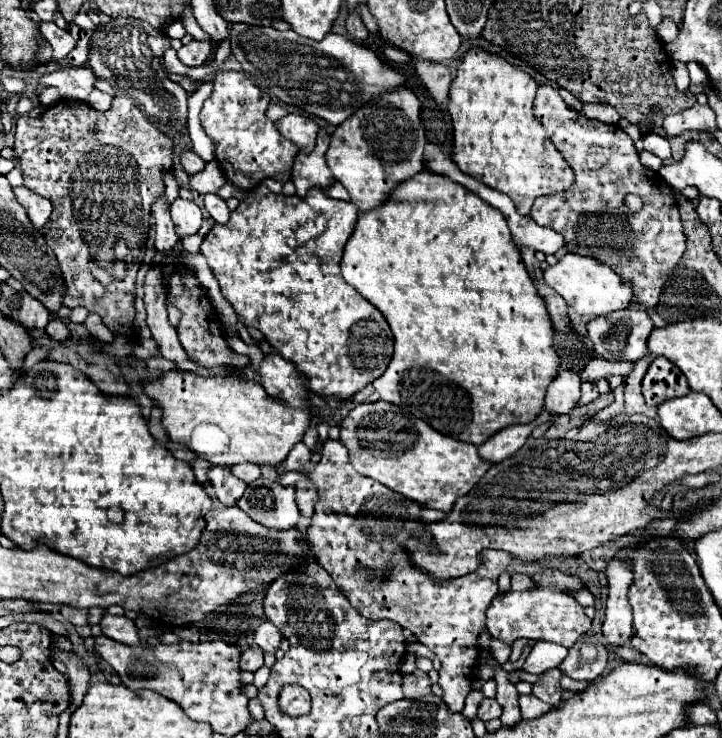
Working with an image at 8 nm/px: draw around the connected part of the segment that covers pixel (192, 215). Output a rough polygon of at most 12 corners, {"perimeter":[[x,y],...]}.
{"perimeter":[[193,200],[171,204],[179,238],[195,234],[203,222]]}

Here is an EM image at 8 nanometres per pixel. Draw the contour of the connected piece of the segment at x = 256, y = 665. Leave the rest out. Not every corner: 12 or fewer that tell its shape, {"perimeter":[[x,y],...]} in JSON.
{"perimeter":[[249,648],[241,654],[241,670],[255,672],[263,666],[263,650]]}

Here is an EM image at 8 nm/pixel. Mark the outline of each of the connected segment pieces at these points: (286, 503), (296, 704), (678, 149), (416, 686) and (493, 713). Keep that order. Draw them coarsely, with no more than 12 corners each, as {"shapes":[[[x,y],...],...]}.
{"shapes":[[[249,484],[237,506],[271,530],[301,516],[295,488]],[[285,686],[279,708],[289,716],[311,712],[311,698],[303,686]],[[684,135],[667,136],[671,144],[672,158],[683,158],[687,142],[693,142]],[[415,670],[403,676],[405,698],[431,692],[429,674]],[[483,698],[477,716],[487,722],[499,718],[503,708],[495,698]]]}

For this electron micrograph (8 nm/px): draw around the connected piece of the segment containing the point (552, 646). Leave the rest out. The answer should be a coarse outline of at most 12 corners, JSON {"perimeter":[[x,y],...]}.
{"perimeter":[[537,642],[523,662],[523,670],[541,674],[557,668],[567,648]]}

